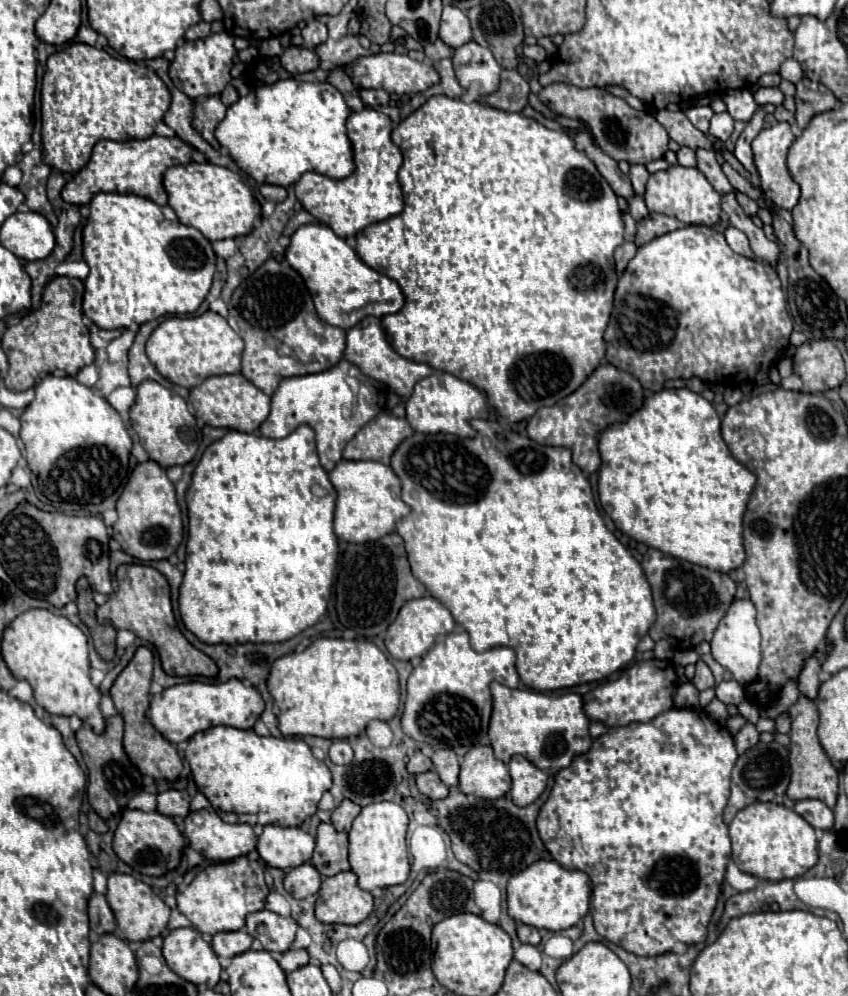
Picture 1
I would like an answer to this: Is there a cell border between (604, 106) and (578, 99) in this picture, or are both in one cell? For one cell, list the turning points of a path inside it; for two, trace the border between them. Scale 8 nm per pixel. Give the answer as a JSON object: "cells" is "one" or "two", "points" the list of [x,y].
{"cells":"one","points":[[591,101]]}

